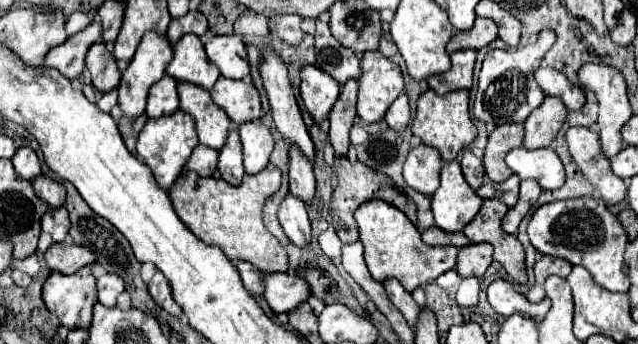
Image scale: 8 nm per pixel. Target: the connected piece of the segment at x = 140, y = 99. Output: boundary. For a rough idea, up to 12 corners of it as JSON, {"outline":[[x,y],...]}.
{"outline":[[144,34],[118,86],[122,118],[144,114],[172,46]]}

